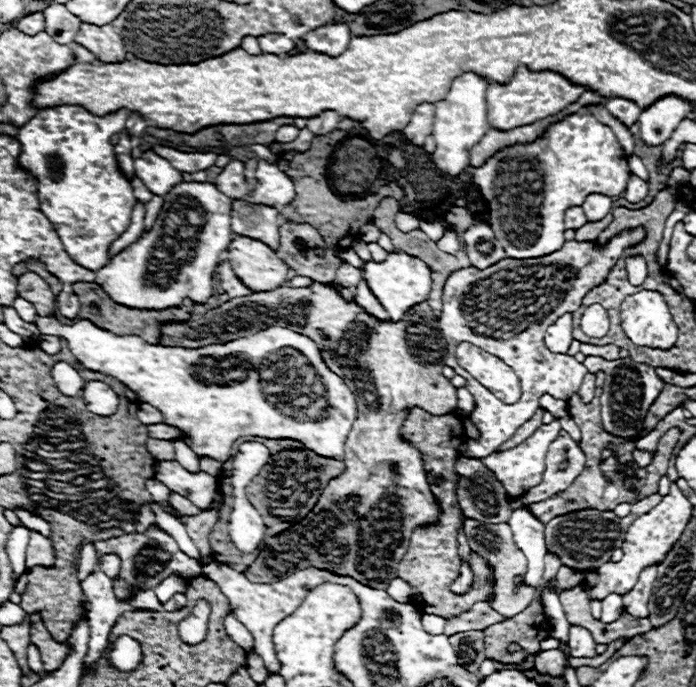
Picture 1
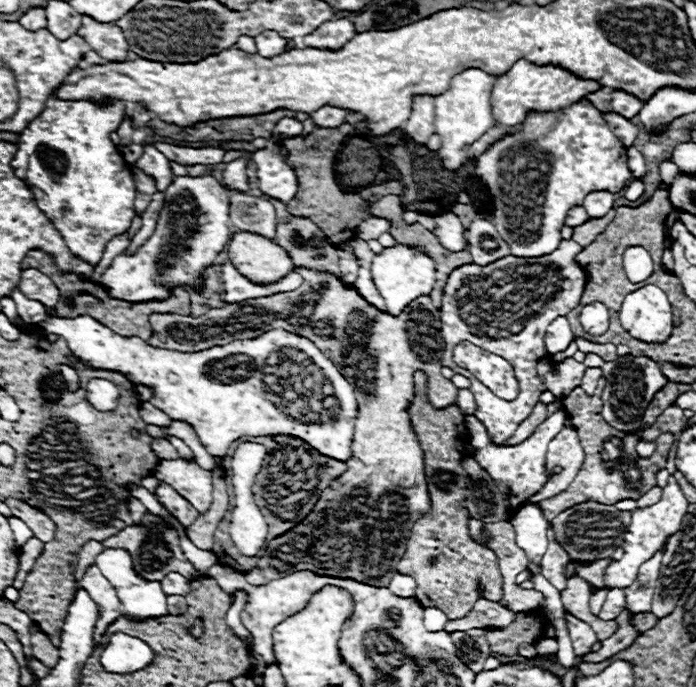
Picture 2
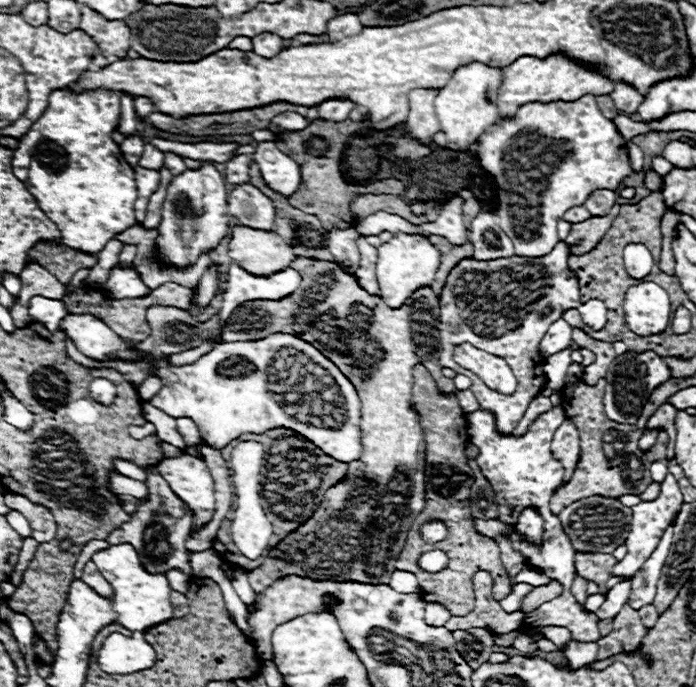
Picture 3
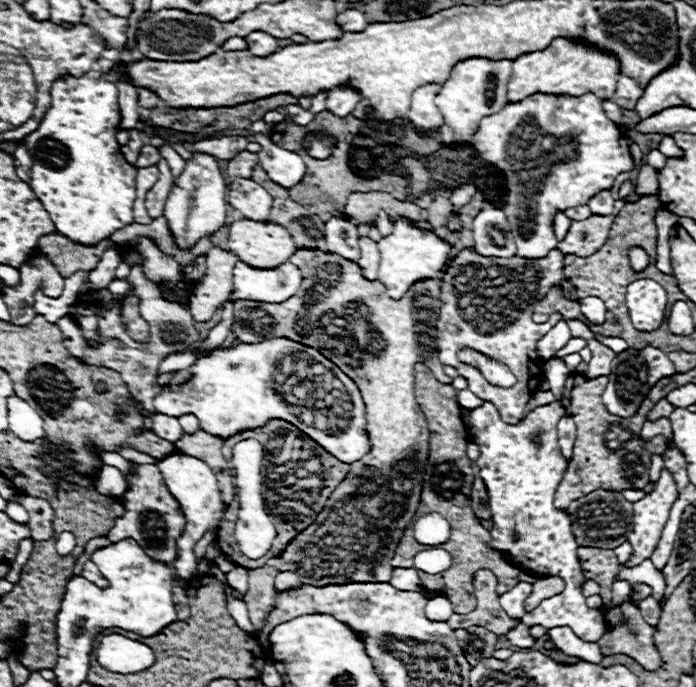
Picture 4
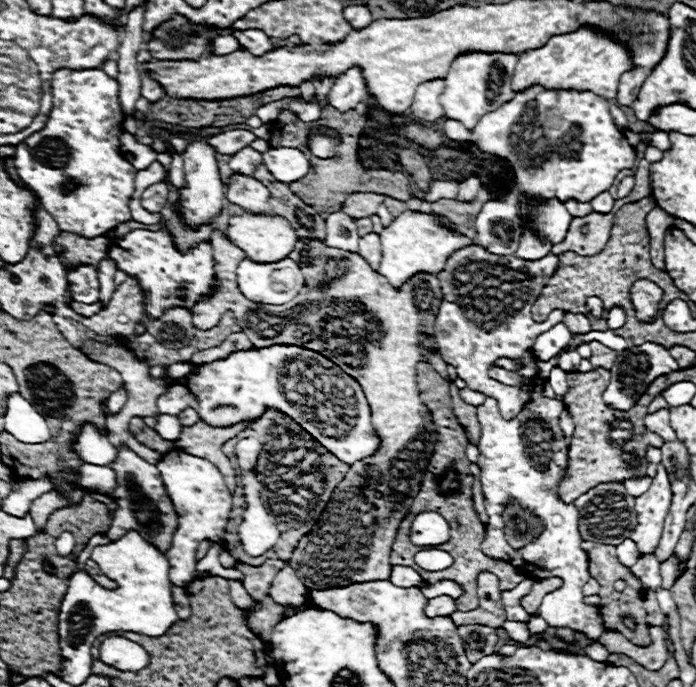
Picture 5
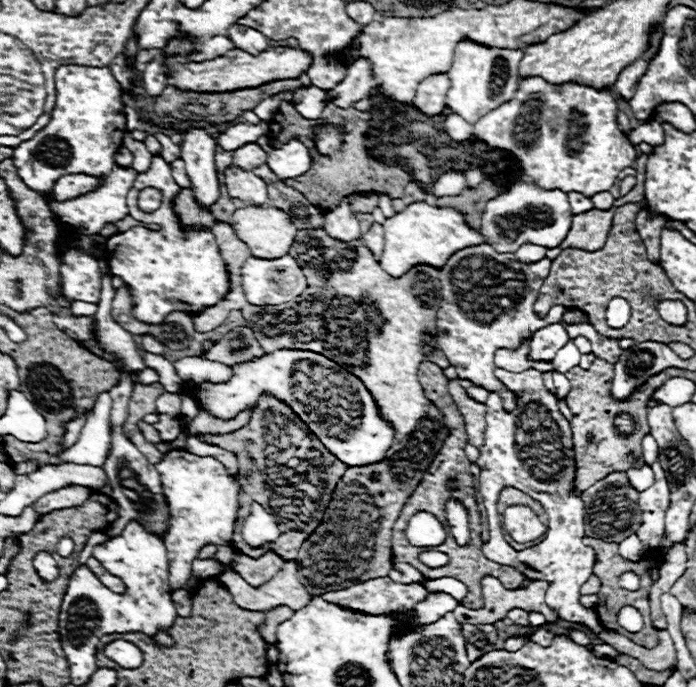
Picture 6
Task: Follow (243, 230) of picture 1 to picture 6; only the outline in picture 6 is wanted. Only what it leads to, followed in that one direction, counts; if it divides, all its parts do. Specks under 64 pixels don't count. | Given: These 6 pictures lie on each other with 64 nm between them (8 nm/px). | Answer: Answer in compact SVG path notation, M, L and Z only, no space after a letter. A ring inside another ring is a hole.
M230 166L226 172L226 188L232 198L238 198L250 206L264 206L268 204L268 190L266 182L258 178L254 172L246 172L240 168Z

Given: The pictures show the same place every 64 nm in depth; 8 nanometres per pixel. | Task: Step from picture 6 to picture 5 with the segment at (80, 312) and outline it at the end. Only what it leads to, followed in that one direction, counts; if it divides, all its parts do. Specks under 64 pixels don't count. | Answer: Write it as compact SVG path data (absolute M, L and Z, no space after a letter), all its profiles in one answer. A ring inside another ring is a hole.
M72 302L70 306L72 306L72 310L74 310L76 314L80 314L80 316L94 316L94 314L98 314L100 308L102 308L100 302L96 302L96 304L80 304L80 302Z

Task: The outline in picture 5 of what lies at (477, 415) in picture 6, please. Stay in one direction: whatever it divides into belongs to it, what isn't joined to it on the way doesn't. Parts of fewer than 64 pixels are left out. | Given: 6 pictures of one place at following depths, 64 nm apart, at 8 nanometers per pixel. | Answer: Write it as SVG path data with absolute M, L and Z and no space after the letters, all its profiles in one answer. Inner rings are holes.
M450 384L450 394L452 394L452 402L454 402L454 414L458 416L460 424L464 426L466 430L466 436L472 444L478 444L478 438L480 438L480 426L478 426L478 420L476 420L476 406L470 406L470 404L464 404L458 396L458 388L454 384Z

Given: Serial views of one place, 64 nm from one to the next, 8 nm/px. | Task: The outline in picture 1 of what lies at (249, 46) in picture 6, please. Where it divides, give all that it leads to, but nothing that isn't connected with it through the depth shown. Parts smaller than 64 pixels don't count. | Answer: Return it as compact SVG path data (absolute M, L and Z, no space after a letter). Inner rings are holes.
M264 34L258 38L260 42L260 48L262 52L266 54L286 54L286 52L292 52L296 48L296 42L286 38L286 36L280 36L280 34Z

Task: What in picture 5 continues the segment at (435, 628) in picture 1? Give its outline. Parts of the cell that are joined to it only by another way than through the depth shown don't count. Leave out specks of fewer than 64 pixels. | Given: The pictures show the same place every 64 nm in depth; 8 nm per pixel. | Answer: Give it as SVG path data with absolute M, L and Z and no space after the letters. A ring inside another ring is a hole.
M436 596L430 598L424 612L428 614L428 618L436 618L436 616L450 616L452 612L456 612L456 604L454 598L450 596Z

